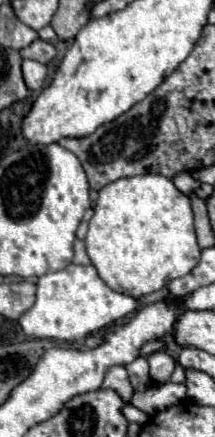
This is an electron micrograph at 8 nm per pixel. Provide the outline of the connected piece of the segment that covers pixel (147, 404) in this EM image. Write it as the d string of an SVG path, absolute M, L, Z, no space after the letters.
M165 383L161 385L159 389L155 387L149 387L145 391L137 391L133 393L133 399L131 399L131 405L141 409L143 413L147 415L155 415L171 405L175 405L177 401L185 399L185 385L175 385L175 383Z

